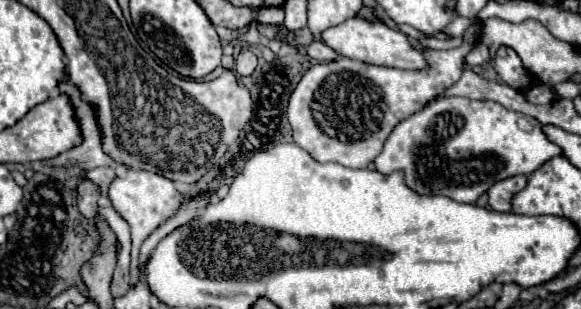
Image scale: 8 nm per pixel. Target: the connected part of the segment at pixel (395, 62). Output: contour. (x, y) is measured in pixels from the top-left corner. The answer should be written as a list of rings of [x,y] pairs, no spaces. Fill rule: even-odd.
[[[350,18],[340,26],[328,28],[322,34],[324,44],[334,48],[340,56],[348,56],[352,60],[360,60],[366,64],[376,64],[376,66],[390,66],[390,68],[402,68],[402,70],[426,70],[428,62],[418,46],[414,46],[400,30],[390,28],[382,22],[370,24],[360,18]]]

